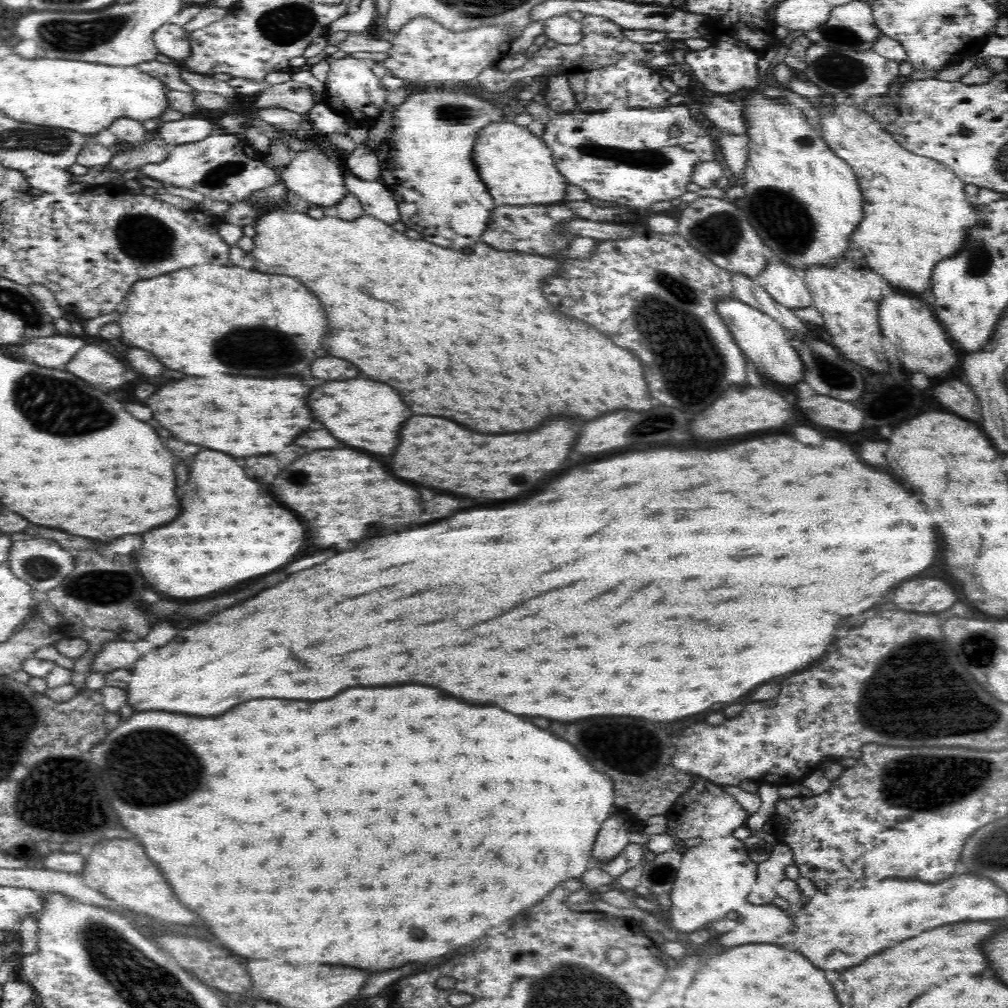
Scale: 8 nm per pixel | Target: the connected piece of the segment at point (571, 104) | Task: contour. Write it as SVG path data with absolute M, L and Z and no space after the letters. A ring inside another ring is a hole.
M565 74L547 76L545 83L543 101L552 110L568 113L582 108L582 105L576 102L576 94L570 89Z

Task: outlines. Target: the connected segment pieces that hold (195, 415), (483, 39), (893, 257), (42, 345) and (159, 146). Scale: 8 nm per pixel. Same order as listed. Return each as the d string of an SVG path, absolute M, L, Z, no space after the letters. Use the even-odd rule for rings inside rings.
M204 376L204 378L184 378L172 384L162 386L156 394L148 398L148 408L154 412L154 418L164 426L172 436L188 444L198 444L210 450L226 452L230 456L260 456L272 454L288 446L298 432L306 430L312 424L312 414L306 408L306 398L310 386L304 386L298 378L246 378L246 376Z
M416 18L396 33L386 28L382 40L390 43L389 57L381 60L390 74L408 82L468 82L477 78L484 68L497 66L509 54L515 36L503 26L476 28L468 32L452 32L430 19Z
M822 100L820 106L820 135L836 156L850 164L864 196L864 220L848 246L859 248L870 268L896 289L908 294L930 290L934 266L960 252L968 228L982 221L974 199L965 193L965 182L937 160L906 150L860 107L832 105L830 100Z
M75 334L29 338L22 343L22 358L42 368L58 368L66 364L86 342Z
M154 137L144 143L144 146L138 146L133 151L116 153L112 160L108 162L108 165L112 168L127 171L145 164L162 162L169 155L169 151L168 146Z

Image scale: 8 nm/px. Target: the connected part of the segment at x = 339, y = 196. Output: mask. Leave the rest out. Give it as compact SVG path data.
M315 134L311 137L315 144L311 149L293 152L290 164L276 169L279 178L283 181L287 190L292 190L308 203L320 206L337 206L340 200L344 200L349 190L344 184L344 169L340 161L332 157L326 149L330 145L322 135Z

